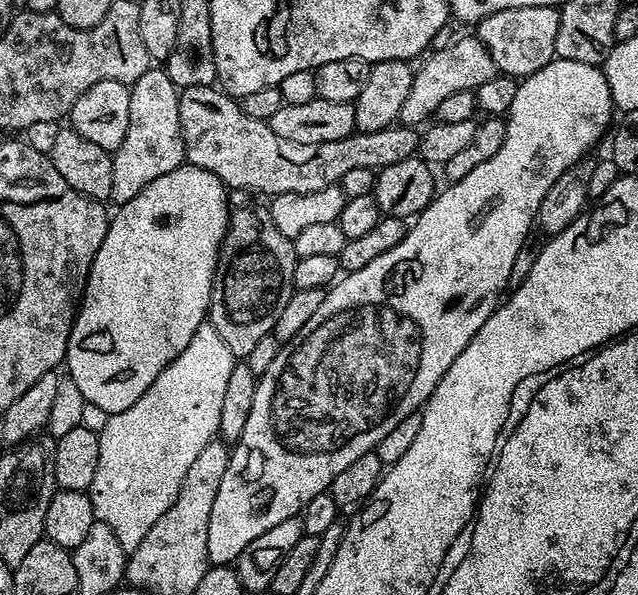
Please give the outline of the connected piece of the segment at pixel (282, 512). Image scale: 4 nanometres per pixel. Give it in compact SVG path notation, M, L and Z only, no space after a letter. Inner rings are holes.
M555 58L552 62L545 65L542 69L535 71L533 75L523 76L519 80L516 92L514 93L514 105L510 105L506 122L506 141L502 141L502 149L490 157L483 165L478 165L462 177L462 181L448 183L447 186L437 194L422 214L415 216L414 222L409 226L406 237L390 249L390 253L382 253L375 261L370 261L366 269L349 271L339 281L333 282L327 288L322 305L318 305L318 313L306 321L306 325L294 338L287 340L281 346L278 357L266 369L266 373L259 376L256 392L254 393L254 406L250 409L250 417L246 421L246 429L242 429L242 437L239 443L231 448L226 465L226 473L222 473L222 486L218 489L218 501L214 501L214 509L210 509L210 537L208 538L208 562L212 565L232 565L235 564L237 557L266 529L274 529L274 525L287 519L295 519L303 512L304 507L314 497L325 494L331 488L334 477L342 473L342 469L347 469L358 457L366 453L375 451L377 445L394 429L394 425L406 421L410 413L420 411L428 398L434 393L438 381L454 365L454 360L458 358L458 353L470 345L474 333L482 329L484 322L492 316L498 304L501 302L502 294L500 290L508 287L510 269L514 269L514 257L518 257L518 249L522 248L522 243L526 241L528 235L533 234L534 224L537 222L542 197L546 197L546 189L554 185L566 173L566 169L573 167L575 163L581 162L584 155L600 138L609 130L613 122L612 98L610 97L610 85L606 81L603 70L594 64L582 64L581 61L564 60Z

